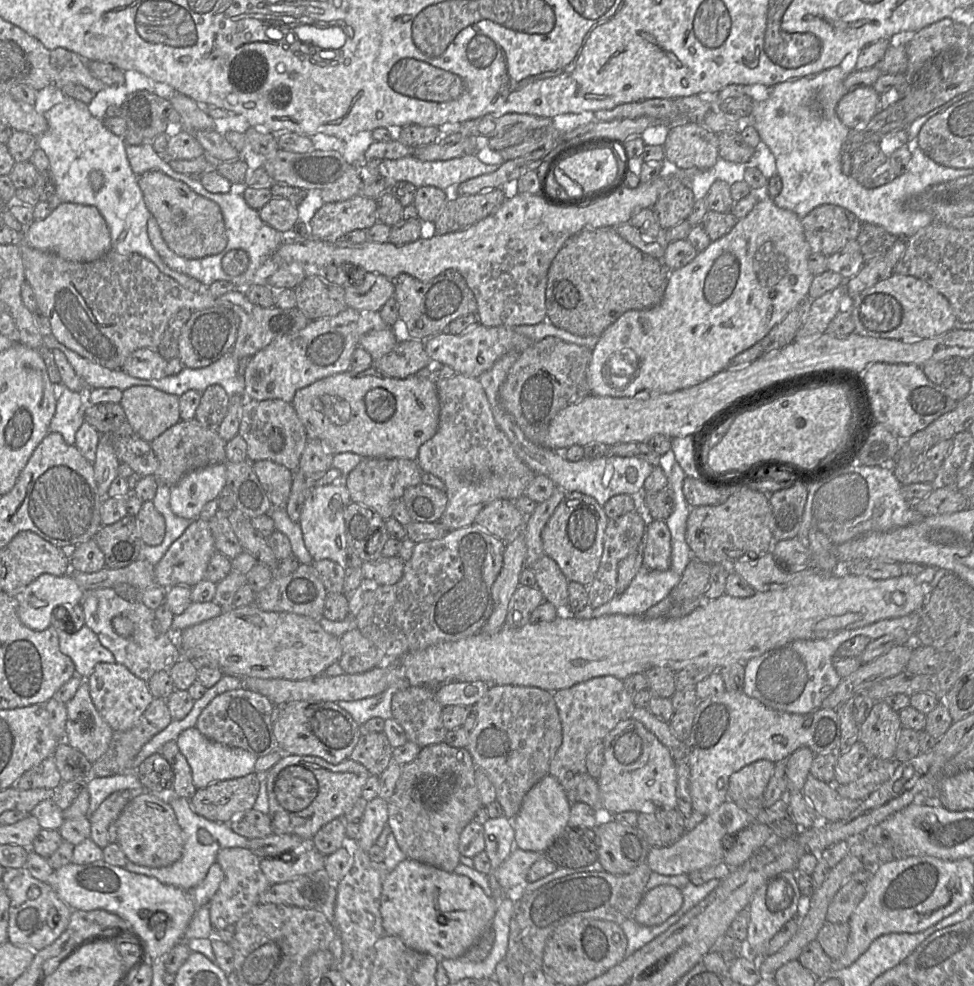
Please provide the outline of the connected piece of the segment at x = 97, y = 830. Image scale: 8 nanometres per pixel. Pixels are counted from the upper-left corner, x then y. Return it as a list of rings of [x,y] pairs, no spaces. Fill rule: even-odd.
[[[120,790],[109,795],[100,806],[88,816],[91,835],[90,838],[101,849],[110,842],[108,838],[108,827],[112,821],[116,821],[127,803],[136,796],[132,790]]]

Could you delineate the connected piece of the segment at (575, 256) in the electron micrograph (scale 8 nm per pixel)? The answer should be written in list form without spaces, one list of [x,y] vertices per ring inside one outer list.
[[[615,227],[584,229],[566,240],[550,265],[546,288],[547,319],[577,336],[601,336],[626,311],[659,305],[669,272],[662,260],[628,243]]]

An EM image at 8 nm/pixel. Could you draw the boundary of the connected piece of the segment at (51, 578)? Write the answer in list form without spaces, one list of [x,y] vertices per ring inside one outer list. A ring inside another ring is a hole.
[[[42,574],[15,596],[17,614],[25,626],[41,631],[51,626],[56,607],[79,605],[83,594],[84,589],[70,575]]]

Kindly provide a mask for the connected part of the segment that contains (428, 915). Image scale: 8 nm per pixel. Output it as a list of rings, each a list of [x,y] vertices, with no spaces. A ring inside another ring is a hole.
[[[406,859],[384,878],[379,909],[385,935],[399,937],[418,952],[455,959],[490,929],[497,904],[466,876]]]

